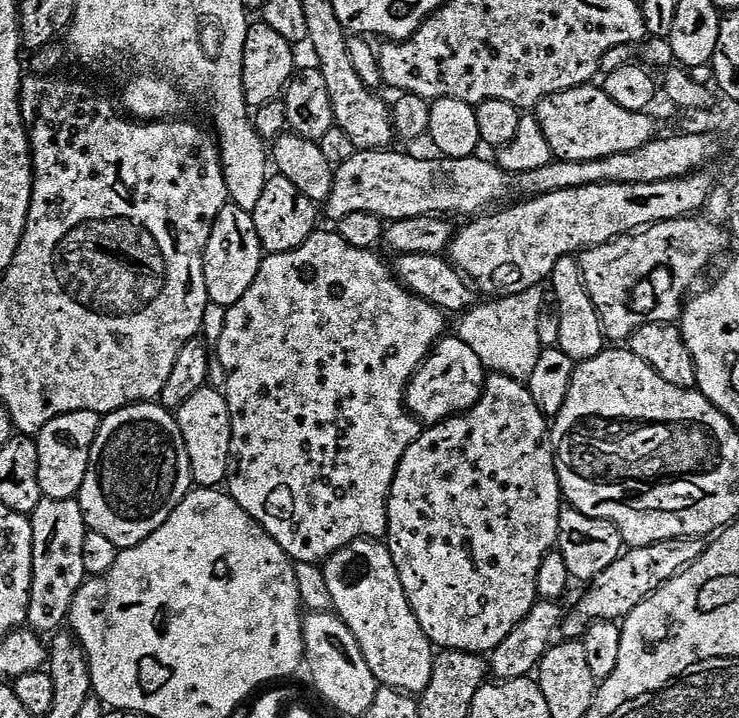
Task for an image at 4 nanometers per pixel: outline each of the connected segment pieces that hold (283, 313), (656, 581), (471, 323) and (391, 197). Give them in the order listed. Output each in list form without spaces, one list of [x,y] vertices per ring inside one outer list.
[[[317,230],[312,233],[302,246],[298,246],[298,250],[290,250],[289,252],[273,252],[265,255],[264,261],[260,263],[258,270],[258,278],[254,278],[254,286],[250,286],[250,290],[246,290],[243,298],[234,305],[234,307],[227,309],[223,313],[224,329],[220,332],[220,341],[217,342],[216,348],[214,344],[214,356],[220,364],[224,367],[224,384],[222,383],[222,391],[228,409],[230,410],[230,418],[232,419],[232,441],[230,442],[230,458],[228,459],[228,478],[226,481],[226,491],[229,496],[232,496],[238,502],[238,506],[242,506],[242,510],[246,510],[246,514],[250,514],[262,525],[265,530],[271,534],[278,546],[282,546],[282,550],[287,554],[288,559],[296,564],[320,564],[327,562],[330,557],[338,550],[342,550],[345,544],[353,544],[358,538],[368,538],[376,534],[384,534],[388,531],[388,489],[392,486],[392,477],[396,475],[396,465],[401,458],[406,454],[406,450],[412,444],[412,441],[420,435],[422,428],[415,416],[408,411],[406,397],[408,395],[408,384],[411,383],[412,377],[415,376],[416,371],[419,370],[420,365],[428,359],[428,355],[435,348],[437,342],[445,335],[444,320],[446,320],[445,313],[440,309],[434,307],[430,302],[426,302],[422,298],[418,298],[409,288],[404,288],[396,279],[395,275],[390,271],[390,264],[380,257],[379,251],[373,250],[367,252],[366,250],[358,250],[354,246],[350,246],[350,242],[346,242],[340,237],[339,231],[332,230],[332,232],[323,232]]]
[[[687,536],[625,551],[602,575],[596,577],[589,587],[593,588],[577,602],[576,609],[567,613],[562,625],[563,639],[579,641],[593,624],[623,621],[666,582],[673,580],[679,572],[685,572],[691,564],[696,564],[705,549],[706,544],[701,537]]]
[[[540,285],[538,287],[531,287],[530,290],[524,291],[522,294],[499,297],[484,302],[488,304],[482,304],[480,306],[479,304],[473,305],[459,319],[461,320],[460,329],[458,329],[460,340],[466,342],[474,350],[479,360],[482,361],[489,371],[498,373],[499,375],[513,377],[521,382],[527,381],[534,370],[536,370],[544,349],[540,320],[542,318],[545,298],[548,298],[545,287]]]
[[[357,150],[349,161],[335,169],[332,194],[326,201],[328,216],[332,222],[346,218],[346,214],[374,214],[385,222],[420,219],[423,216],[472,218],[477,214],[487,213],[493,206],[511,201],[515,192],[521,192],[521,197],[524,198],[535,198],[551,192],[594,186],[598,182],[597,162],[553,159],[552,164],[542,166],[542,170],[513,174],[502,170],[495,159],[483,160],[483,155],[480,154],[461,160],[423,160],[420,156],[407,156],[404,152],[396,151]]]

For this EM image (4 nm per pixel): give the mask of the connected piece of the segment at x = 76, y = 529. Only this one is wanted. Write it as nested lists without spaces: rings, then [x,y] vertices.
[[[41,499],[40,505],[30,513],[32,522],[32,601],[28,607],[27,627],[37,634],[55,633],[65,627],[72,611],[72,603],[78,590],[86,579],[82,562],[82,545],[86,543],[88,525],[80,509],[79,499],[50,500]]]

